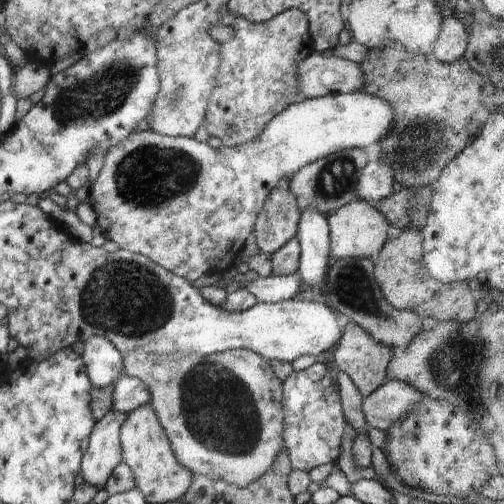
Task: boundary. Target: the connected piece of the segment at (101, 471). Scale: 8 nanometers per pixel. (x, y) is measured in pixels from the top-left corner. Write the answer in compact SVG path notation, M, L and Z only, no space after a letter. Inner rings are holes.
M110 409L96 426L96 434L92 434L92 442L88 445L88 458L84 458L84 474L86 484L99 489L105 488L114 470L123 463L123 447L120 437L123 422L127 414Z

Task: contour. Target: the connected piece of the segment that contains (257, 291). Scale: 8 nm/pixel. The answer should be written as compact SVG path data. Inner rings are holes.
M297 274L293 275L260 275L254 280L241 284L250 294L253 294L260 303L275 303L292 299L301 290L304 290L304 282Z

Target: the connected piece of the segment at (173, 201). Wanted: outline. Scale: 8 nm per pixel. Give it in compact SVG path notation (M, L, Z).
M362 91L351 93L334 93L333 95L314 97L301 100L300 102L292 103L287 106L280 114L276 115L263 130L258 138L253 141L245 142L239 147L220 147L215 149L208 143L200 142L192 137L173 137L170 135L161 135L154 131L136 131L130 136L118 141L115 145L109 146L105 155L105 159L100 169L97 179L90 186L90 203L96 212L96 226L99 226L102 234L107 240L114 240L120 249L126 249L133 253L140 253L152 259L152 262L159 263L166 270L172 271L175 275L180 275L182 278L187 278L194 282L196 278L200 278L202 274L206 274L212 268L222 268L222 266L237 266L236 258L244 248L244 242L252 228L254 222L257 222L265 202L268 200L269 193L277 188L277 185L287 177L294 177L300 169L308 166L311 162L318 161L321 158L328 157L332 153L338 153L344 149L365 149L365 147L380 142L388 132L392 124L394 124L394 108L380 97L366 94Z

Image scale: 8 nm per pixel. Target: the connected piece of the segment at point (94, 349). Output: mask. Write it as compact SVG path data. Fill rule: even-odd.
M98 335L83 343L83 363L87 367L92 385L106 389L124 376L124 356L108 339Z

